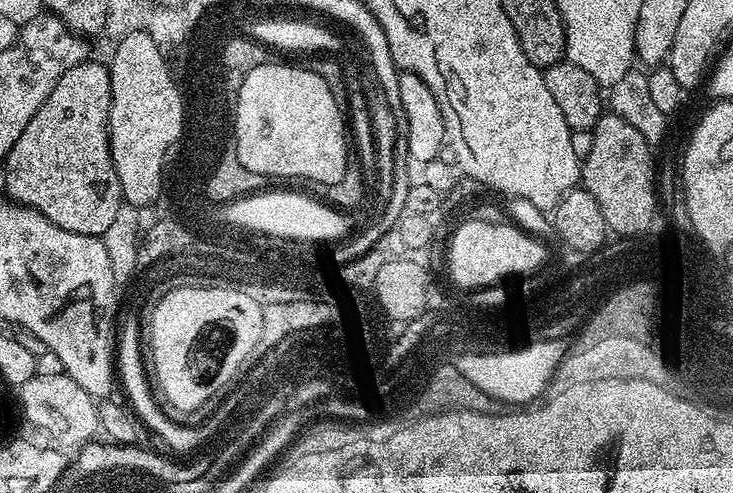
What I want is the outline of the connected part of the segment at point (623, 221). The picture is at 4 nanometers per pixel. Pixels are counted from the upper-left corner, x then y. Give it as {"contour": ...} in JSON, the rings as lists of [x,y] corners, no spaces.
{"contour":[[[613,114],[601,115],[596,127],[591,129],[593,145],[589,156],[582,162],[580,179],[582,186],[590,194],[594,194],[594,202],[602,206],[602,218],[613,233],[620,236],[640,236],[652,224],[656,216],[656,160],[652,157],[653,145],[648,144],[626,118]]]}

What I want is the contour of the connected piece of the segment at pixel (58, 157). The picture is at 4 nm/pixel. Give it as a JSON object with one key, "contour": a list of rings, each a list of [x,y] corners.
{"contour":[[[95,58],[84,60],[74,66],[74,70],[66,70],[66,74],[58,78],[58,86],[50,90],[50,98],[42,102],[38,114],[34,114],[26,130],[22,130],[22,138],[14,142],[14,150],[10,150],[8,159],[3,161],[3,191],[17,204],[37,208],[46,218],[50,218],[50,222],[62,226],[62,230],[103,237],[104,232],[110,230],[110,222],[114,222],[114,214],[122,207],[118,174],[114,170],[112,151],[108,145],[111,101],[108,68],[100,65]]]}

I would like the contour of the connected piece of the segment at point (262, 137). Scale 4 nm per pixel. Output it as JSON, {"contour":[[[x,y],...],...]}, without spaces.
{"contour":[[[253,63],[243,93],[234,98],[234,125],[240,132],[238,145],[246,170],[269,172],[274,178],[292,176],[297,181],[304,176],[337,180],[344,168],[344,148],[332,96],[310,69],[274,63]]]}

